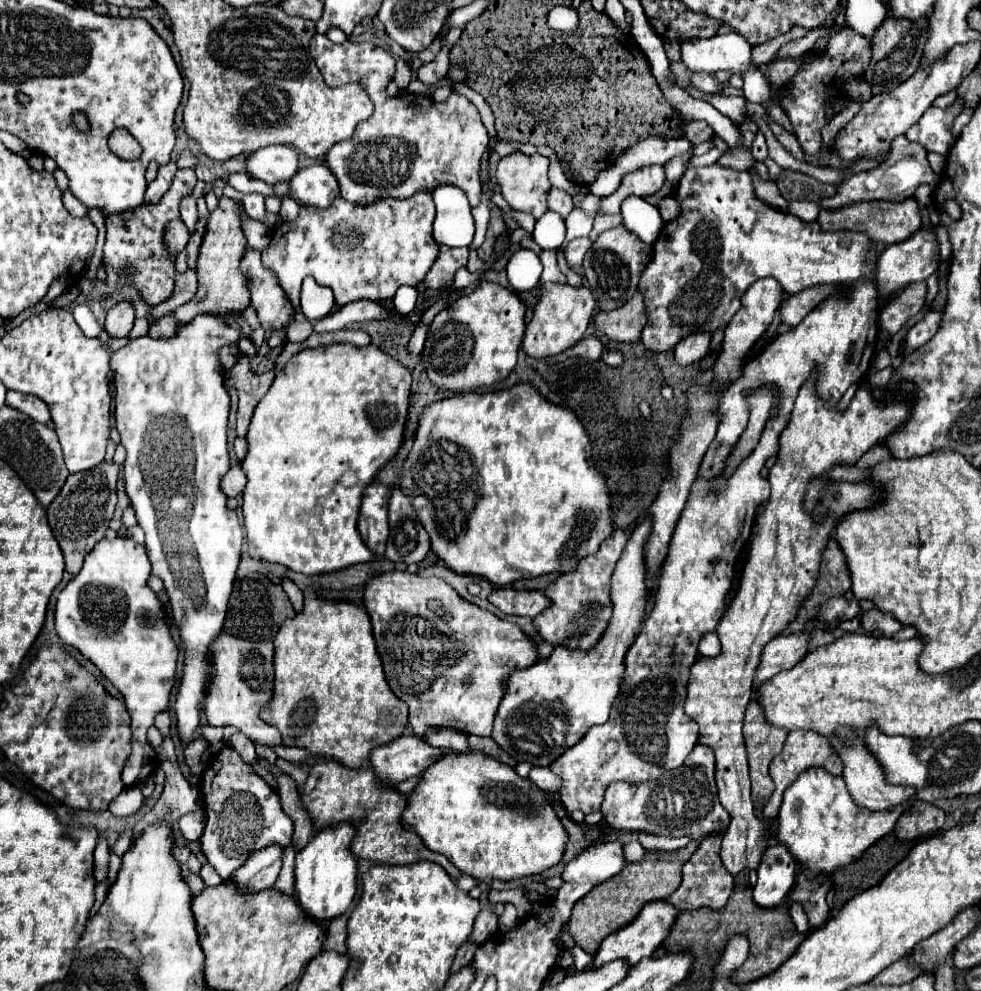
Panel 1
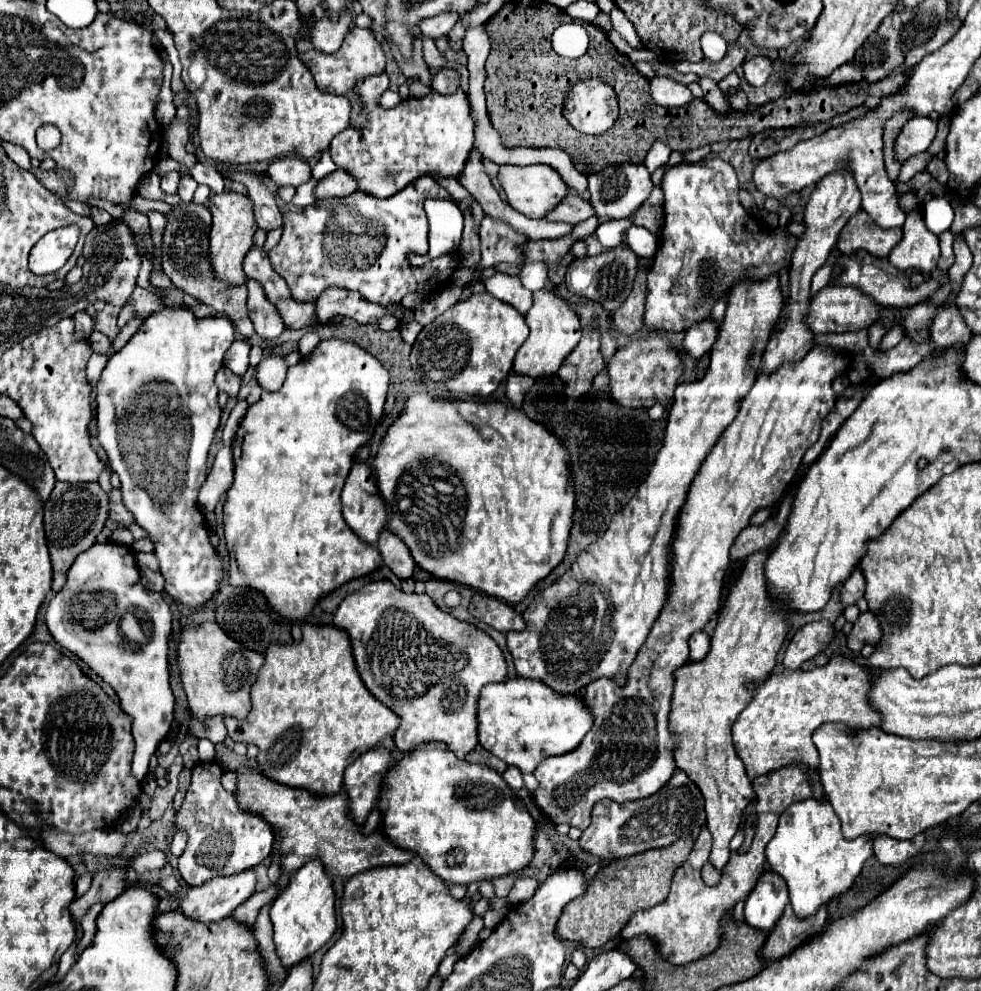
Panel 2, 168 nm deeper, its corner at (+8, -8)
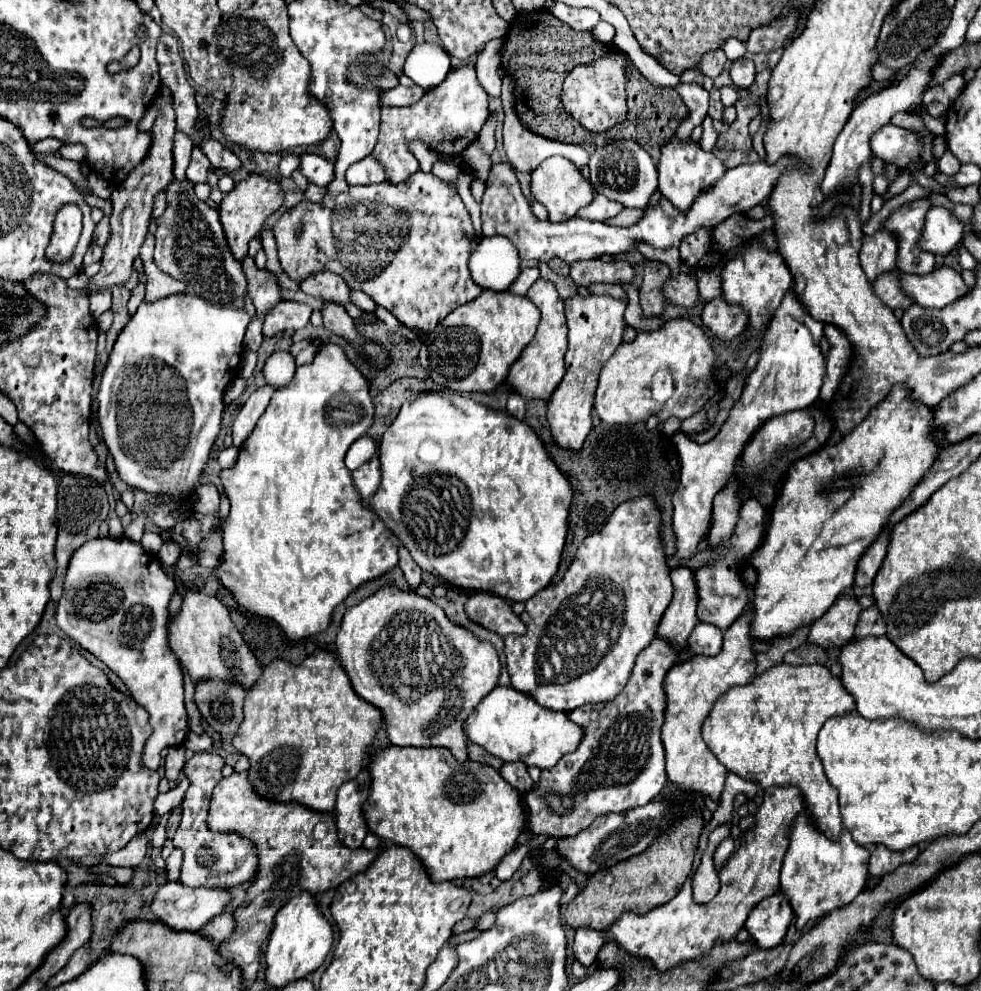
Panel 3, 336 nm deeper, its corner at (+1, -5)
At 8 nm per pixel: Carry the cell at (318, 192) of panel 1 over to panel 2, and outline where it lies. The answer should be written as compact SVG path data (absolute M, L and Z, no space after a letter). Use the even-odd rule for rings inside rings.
M336 169L332 175L324 177L314 193L316 193L316 199L330 199L330 197L346 197L350 193L354 193L358 189L358 181L344 169Z

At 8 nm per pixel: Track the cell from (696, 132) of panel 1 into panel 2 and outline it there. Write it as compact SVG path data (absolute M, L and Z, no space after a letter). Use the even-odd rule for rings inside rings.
M700 79L700 87L704 91L704 99L708 101L708 105L720 113L724 113L728 109L728 103L719 89L718 85L710 79Z

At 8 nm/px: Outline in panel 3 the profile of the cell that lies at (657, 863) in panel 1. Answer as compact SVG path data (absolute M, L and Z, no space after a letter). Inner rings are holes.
M699 812L689 814L679 826L671 828L665 836L659 836L657 842L653 842L643 854L637 854L611 868L595 872L589 878L587 886L563 910L567 926L575 930L587 926L597 932L603 932L627 910L645 914L651 908L669 902L677 894L677 886L681 888L691 872L701 830L703 816Z

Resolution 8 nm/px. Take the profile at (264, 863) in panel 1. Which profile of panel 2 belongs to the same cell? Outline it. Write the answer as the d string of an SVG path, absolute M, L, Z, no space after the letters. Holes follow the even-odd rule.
M252 869L230 877L214 877L200 887L178 891L178 911L202 923L220 921L254 893L254 885L256 877Z

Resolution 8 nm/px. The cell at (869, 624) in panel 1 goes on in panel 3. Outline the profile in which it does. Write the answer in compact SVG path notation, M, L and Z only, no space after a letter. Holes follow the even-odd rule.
M871 606L861 612L857 628L855 628L855 638L867 638L867 636L883 636L885 634L885 622L877 610L877 606Z

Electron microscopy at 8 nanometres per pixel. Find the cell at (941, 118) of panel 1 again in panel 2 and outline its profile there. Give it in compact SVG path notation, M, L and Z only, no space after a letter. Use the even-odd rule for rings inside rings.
M912 117L898 133L894 153L900 163L906 163L912 155L926 151L938 131L938 123L930 117Z

